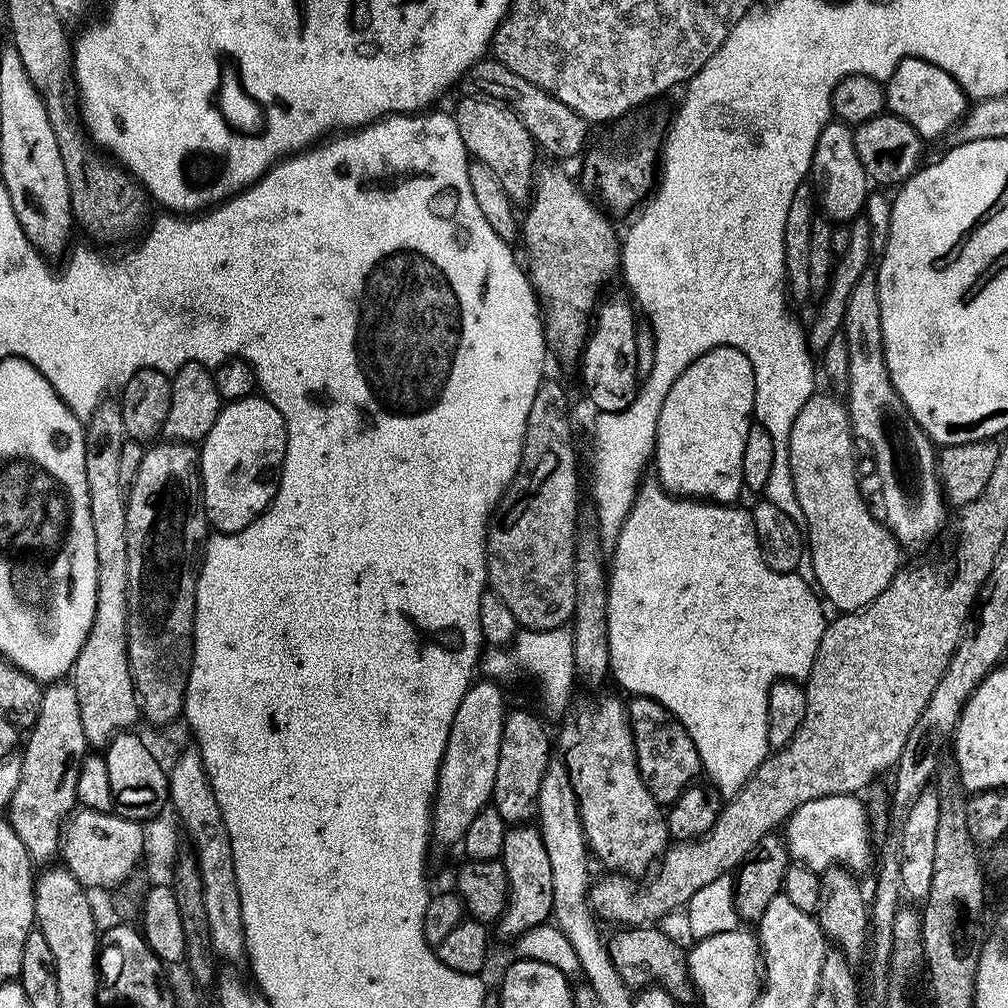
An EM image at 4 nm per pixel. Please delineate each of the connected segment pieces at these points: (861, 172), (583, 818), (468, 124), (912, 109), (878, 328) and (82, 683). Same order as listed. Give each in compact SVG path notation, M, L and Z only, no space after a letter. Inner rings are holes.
M830 122L822 134L818 134L818 142L814 146L810 176L818 189L819 207L823 215L833 222L855 220L865 211L870 193L870 181L862 162L858 162L858 150L854 150L852 133L853 129L847 123Z
M604 696L601 700L596 700L593 704L588 704L564 729L560 732L560 744L564 748L568 748L562 753L562 759L565 766L568 767L568 778L572 784L572 790L576 795L576 803L580 807L580 821L584 827L584 838L588 842L591 855L596 856L600 860L604 860L605 869L611 870L616 874L623 874L629 878L640 878L648 867L651 869L653 865L659 861L660 857L664 855L666 849L670 844L670 837L668 835L668 821L666 819L665 809L654 798L654 794L650 794L650 790L646 786L646 782L642 782L642 774L636 765L636 747L634 746L634 738L632 737L632 727L628 721L628 710L625 701L619 700L616 696Z
M465 96L457 101L454 109L456 125L458 134L462 134L462 142L469 157L485 163L494 170L495 177L511 201L519 202L524 199L527 201L534 192L534 177L538 171L536 164L538 145L526 130L526 126L522 126L518 114L514 114L494 100L475 100Z
M913 56L898 62L894 74L886 81L884 99L887 111L910 122L910 126L914 126L914 130L922 138L940 135L943 137L951 132L970 107L968 97L953 76L946 74L946 70L936 64Z
M869 270L858 278L858 286L854 286L850 298L846 302L846 314L842 334L846 338L846 346L850 350L850 374L846 389L846 407L852 419L852 431L872 447L872 456L876 459L876 476L880 479L880 496L884 499L883 523L901 546L909 544L912 548L920 548L928 544L944 528L944 508L946 497L940 487L938 471L938 452L931 438L914 422L908 408L902 402L898 390L890 382L890 374L884 361L882 346L882 326L880 325L880 307L878 306L878 290L876 289L876 273Z
M105 402L92 419L87 421L84 434L86 450L86 490L90 490L90 522L94 522L94 554L98 558L98 590L94 606L94 622L90 634L72 664L70 683L78 694L79 713L82 714L82 734L86 734L89 749L103 750L119 732L129 731L132 723L141 719L140 701L136 699L136 687L132 681L132 670L128 661L128 587L130 586L130 550L126 530L126 510L128 501L126 489L122 486L118 460L126 441L124 423L119 407Z

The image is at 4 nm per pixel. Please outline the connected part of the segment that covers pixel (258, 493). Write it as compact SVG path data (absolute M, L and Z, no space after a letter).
M253 394L225 403L220 409L214 426L210 426L210 434L199 445L200 454L200 482L202 485L202 499L204 501L204 515L208 523L217 533L241 532L267 512L276 497L280 485L280 471L286 458L286 442L288 431L282 414L263 395Z

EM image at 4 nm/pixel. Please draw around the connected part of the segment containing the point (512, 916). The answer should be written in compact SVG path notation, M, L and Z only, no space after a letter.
M525 822L508 828L500 856L504 865L504 876L508 879L508 894L498 927L502 935L515 938L534 926L549 923L552 916L554 878L550 870L550 854L546 854L539 827Z

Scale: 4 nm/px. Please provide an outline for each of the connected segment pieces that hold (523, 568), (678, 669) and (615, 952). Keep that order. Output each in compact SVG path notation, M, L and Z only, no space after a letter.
M545 378L538 386L538 394L534 394L534 406L530 406L530 414L526 422L526 434L524 435L524 449L520 455L520 465L516 471L516 477L504 491L504 497L497 504L492 519L488 521L488 583L491 591L494 591L506 602L510 614L514 614L517 625L521 629L530 631L548 631L565 627L573 619L575 614L575 544L578 527L576 515L580 512L580 476L576 473L576 448L572 445L573 421L570 419L570 400L564 393L564 388L556 380Z
M659 482L648 483L641 483L636 500L614 541L616 549L613 552L611 549L610 552L610 571L607 573L610 676L612 680L616 679L628 694L654 698L654 702L661 704L671 716L675 716L678 722L682 722L682 726L688 731L698 750L706 776L708 772L707 779L720 791L721 797L731 798L756 773L758 766L770 754L768 695L772 685L778 680L807 681L810 670L814 666L814 658L818 654L818 642L822 642L826 623L825 605L817 589L807 584L796 571L779 572L769 566L760 549L758 530L754 530L754 518L747 507L736 508L740 506L673 496Z
M656 926L625 927L613 940L607 941L608 956L627 985L640 986L645 982L655 982L659 987L665 988L677 1001L683 1002L688 992L690 996L685 949L680 949L666 933L659 932L658 929Z

